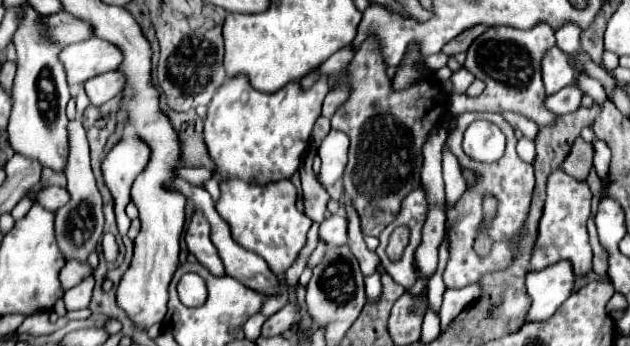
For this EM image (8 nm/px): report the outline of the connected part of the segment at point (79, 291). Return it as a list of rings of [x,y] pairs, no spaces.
[[[88,275],[82,283],[78,283],[76,287],[68,289],[64,293],[64,303],[66,303],[66,311],[76,311],[76,309],[84,309],[90,305],[92,299],[92,289],[94,289],[94,277]]]

